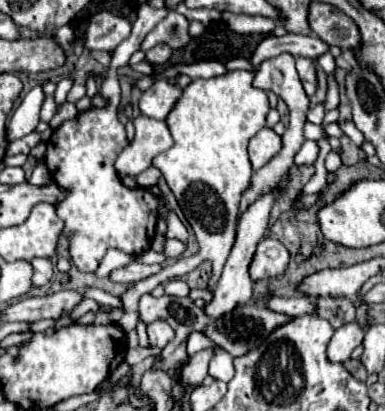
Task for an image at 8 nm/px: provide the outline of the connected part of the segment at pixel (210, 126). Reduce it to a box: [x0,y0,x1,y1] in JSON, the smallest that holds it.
[152,69,270,291]

